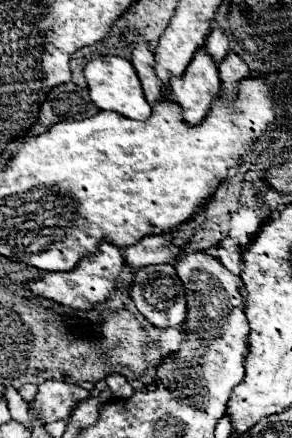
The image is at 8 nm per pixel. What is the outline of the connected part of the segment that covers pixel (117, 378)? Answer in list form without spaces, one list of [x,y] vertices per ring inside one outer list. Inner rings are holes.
[[[111,374],[111,376],[107,376],[105,380],[107,380],[109,388],[113,390],[115,398],[123,400],[123,398],[129,398],[129,396],[133,394],[133,388],[131,388],[131,384],[127,382],[125,376],[121,376],[121,374]]]

